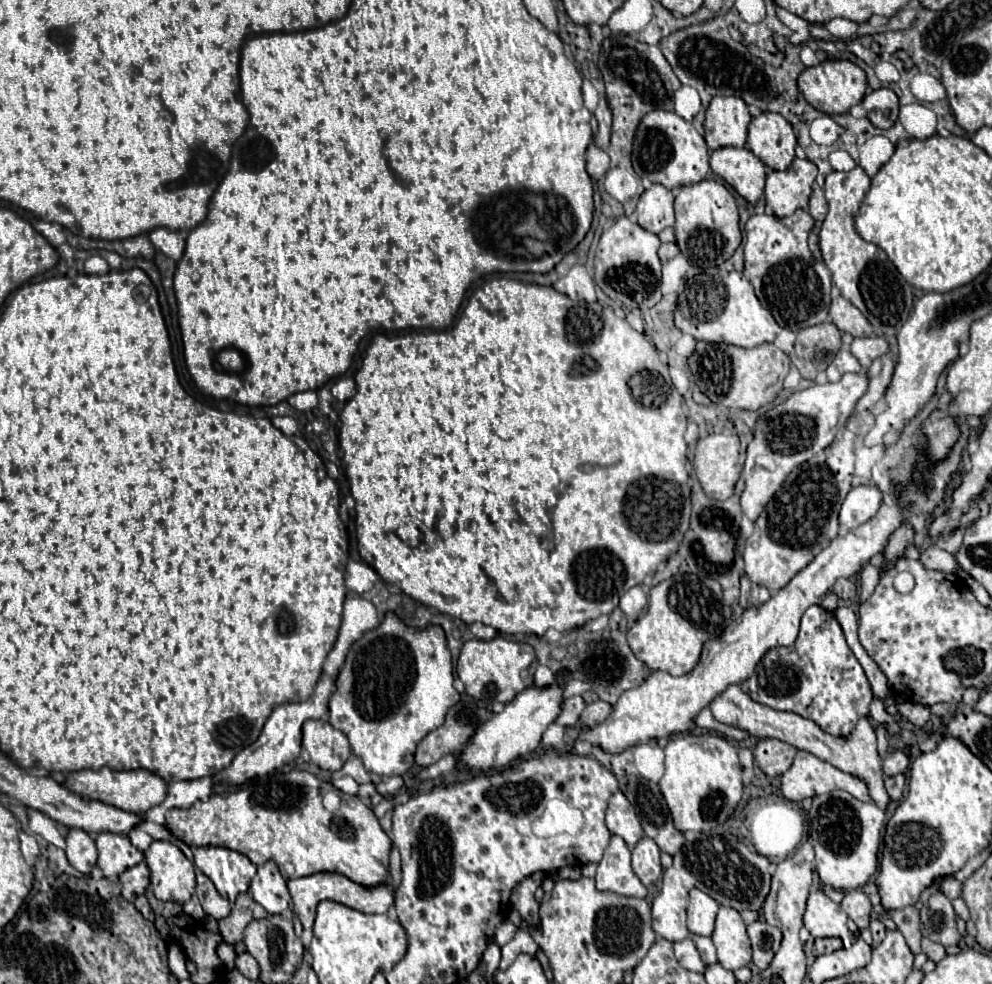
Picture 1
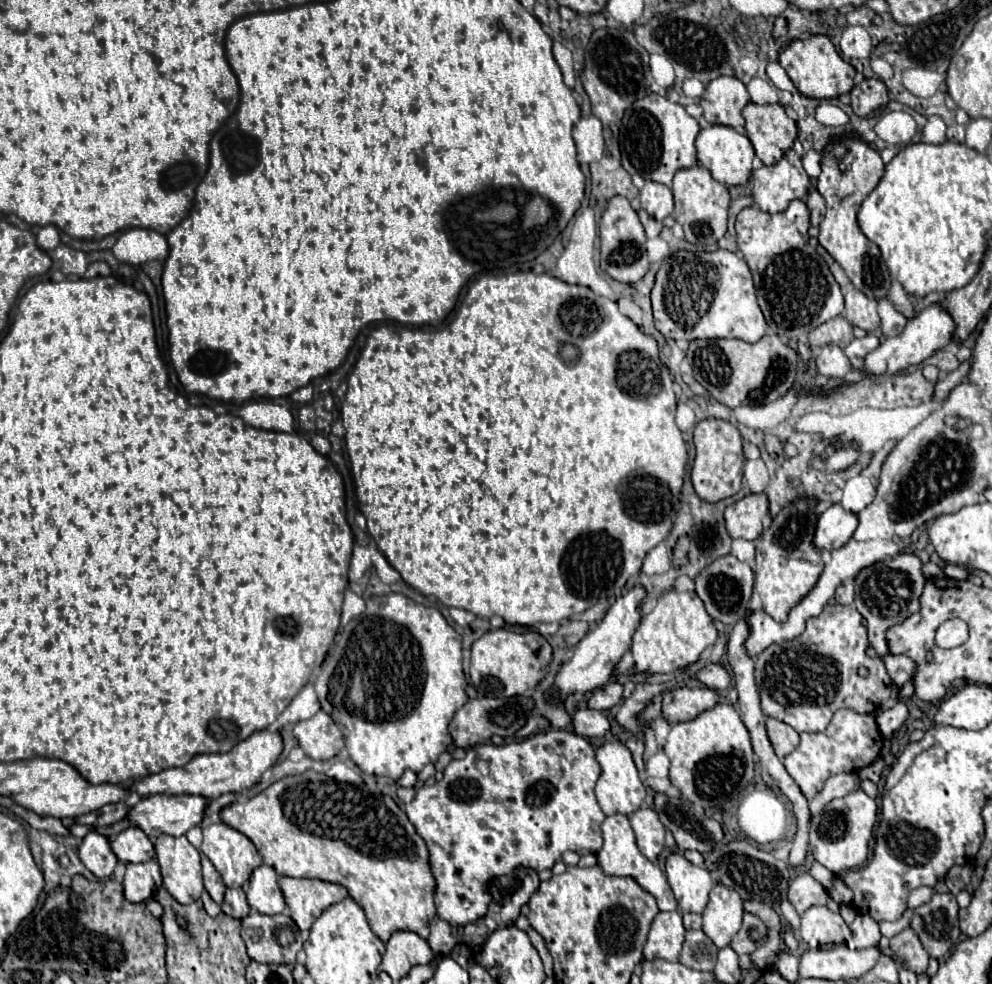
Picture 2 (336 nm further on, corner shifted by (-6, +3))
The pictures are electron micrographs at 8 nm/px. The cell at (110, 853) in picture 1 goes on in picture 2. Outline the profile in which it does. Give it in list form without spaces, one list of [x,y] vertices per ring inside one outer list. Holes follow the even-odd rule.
[[[128,827],[110,839],[110,847],[118,861],[122,863],[144,863],[156,857],[154,845],[146,837],[144,831],[136,827]]]

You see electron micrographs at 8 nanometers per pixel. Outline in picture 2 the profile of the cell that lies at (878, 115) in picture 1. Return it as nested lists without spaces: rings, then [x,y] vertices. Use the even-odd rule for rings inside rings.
[[[864,79],[850,91],[850,99],[858,117],[876,117],[886,111],[888,89],[880,79]]]

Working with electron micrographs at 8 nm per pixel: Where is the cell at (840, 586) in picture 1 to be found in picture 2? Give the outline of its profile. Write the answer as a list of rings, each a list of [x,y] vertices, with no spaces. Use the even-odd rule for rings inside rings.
[[[846,579],[838,589],[836,589],[836,601],[840,605],[852,605],[854,603],[854,579]]]

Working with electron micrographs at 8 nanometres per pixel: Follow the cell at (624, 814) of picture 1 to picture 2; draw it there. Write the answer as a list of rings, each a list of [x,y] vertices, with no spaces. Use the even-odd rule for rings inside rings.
[[[618,739],[606,741],[602,747],[598,747],[596,759],[602,767],[602,775],[596,783],[596,799],[598,799],[604,815],[616,815],[616,813],[632,815],[634,811],[638,811],[644,797],[646,797],[646,787],[642,785],[638,771],[636,771],[636,765],[632,761],[632,755],[624,747],[624,743],[618,741]]]

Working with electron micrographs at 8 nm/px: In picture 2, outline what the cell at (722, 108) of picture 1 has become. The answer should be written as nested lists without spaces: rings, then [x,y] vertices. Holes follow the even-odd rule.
[[[716,77],[702,95],[704,119],[712,125],[726,125],[732,129],[744,127],[742,109],[750,103],[746,85],[736,77]]]

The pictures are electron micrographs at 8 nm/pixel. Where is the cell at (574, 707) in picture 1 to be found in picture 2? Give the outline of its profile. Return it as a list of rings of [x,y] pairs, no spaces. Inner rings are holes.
[[[610,681],[592,693],[592,697],[588,699],[588,707],[606,711],[612,705],[618,705],[620,701],[622,701],[622,685],[618,681]]]

